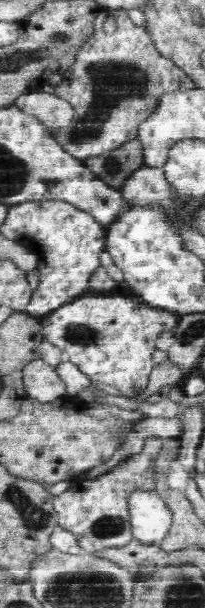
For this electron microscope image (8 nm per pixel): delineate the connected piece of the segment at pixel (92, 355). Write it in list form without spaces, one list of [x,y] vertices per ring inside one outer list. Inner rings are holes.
[[[90,290],[84,291],[72,301],[39,317],[39,322],[44,339],[61,347],[68,359],[86,375],[89,375],[90,379],[93,379],[94,382],[112,385],[119,389],[123,396],[135,398],[148,389],[148,379],[155,366],[152,361],[152,353],[157,348],[155,339],[158,339],[158,335],[162,331],[170,331],[175,328],[181,316],[177,311],[170,311],[165,307],[154,307],[153,304],[141,301],[135,295],[118,295],[114,290],[108,293]]]

